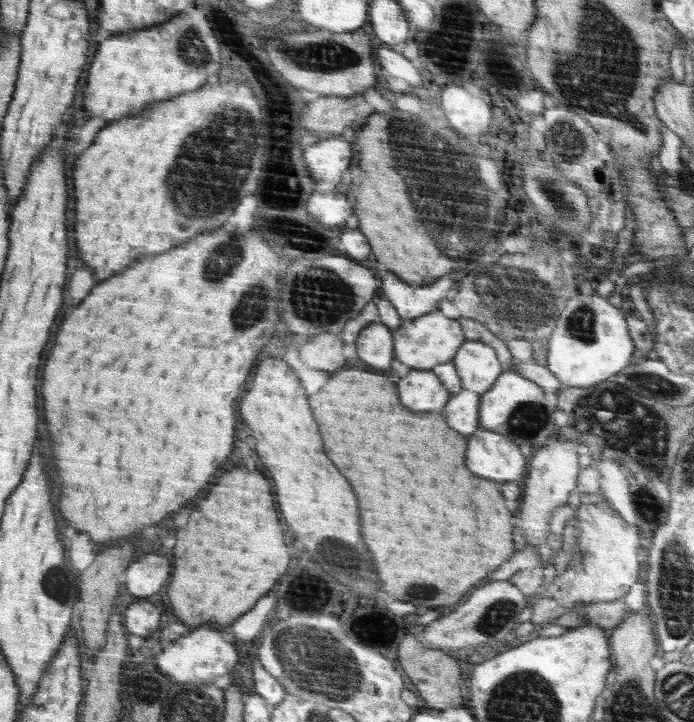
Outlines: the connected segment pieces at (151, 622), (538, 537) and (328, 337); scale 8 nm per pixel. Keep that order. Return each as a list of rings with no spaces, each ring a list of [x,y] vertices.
[[[139,599],[126,608],[125,625],[129,634],[148,636],[160,627],[160,612],[152,606],[152,600]]]
[[[553,439],[536,450],[530,460],[530,470],[524,486],[522,506],[520,508],[520,522],[518,528],[528,542],[527,546],[536,548],[540,542],[552,538],[550,520],[553,512],[567,504],[568,494],[577,486],[579,475],[577,447],[570,442],[560,442]]]
[[[319,334],[310,338],[304,346],[300,347],[300,360],[310,366],[310,368],[316,368],[316,370],[338,370],[342,368],[342,364],[346,362],[347,358],[342,353],[342,347],[344,341],[342,341],[341,335],[338,334]]]

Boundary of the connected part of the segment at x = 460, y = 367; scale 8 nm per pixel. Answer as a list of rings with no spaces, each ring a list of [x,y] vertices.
[[[466,341],[452,361],[463,389],[481,395],[493,389],[505,372],[493,347],[480,341]]]

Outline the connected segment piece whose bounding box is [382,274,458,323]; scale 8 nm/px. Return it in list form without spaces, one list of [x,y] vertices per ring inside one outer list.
[[[386,274],[382,278],[382,290],[388,301],[394,306],[403,323],[424,317],[428,312],[436,312],[436,306],[450,290],[454,290],[458,282],[454,276],[442,278],[442,282],[432,284],[406,284],[394,274]]]

